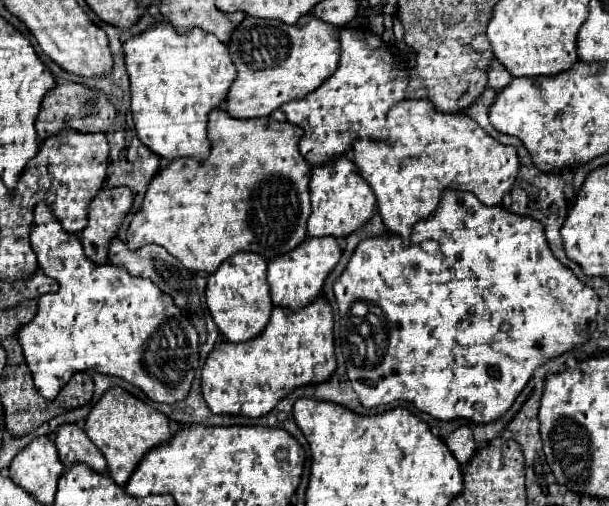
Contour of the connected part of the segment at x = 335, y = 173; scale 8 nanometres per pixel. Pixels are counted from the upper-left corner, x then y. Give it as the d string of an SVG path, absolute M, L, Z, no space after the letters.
M337 157L323 165L311 165L311 215L307 219L307 235L313 237L345 237L371 219L375 211L375 195L359 169L347 157Z

